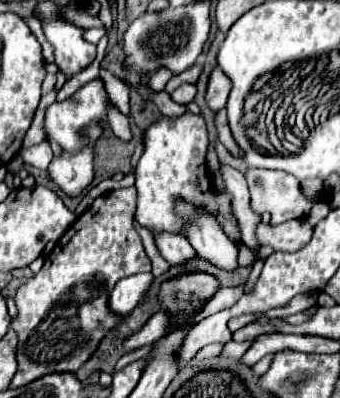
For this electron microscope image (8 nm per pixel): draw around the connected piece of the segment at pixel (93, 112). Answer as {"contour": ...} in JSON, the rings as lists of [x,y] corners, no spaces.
{"contour":[[[95,79],[87,85],[83,85],[73,97],[61,101],[61,103],[53,103],[51,107],[47,107],[45,111],[45,129],[47,133],[67,151],[79,151],[83,147],[83,135],[81,131],[85,129],[87,123],[93,123],[93,121],[107,121],[113,129],[113,133],[123,141],[123,143],[129,143],[133,139],[133,133],[131,133],[131,127],[129,127],[129,119],[125,115],[121,115],[107,99],[107,93],[105,93],[105,85],[101,79]]]}

